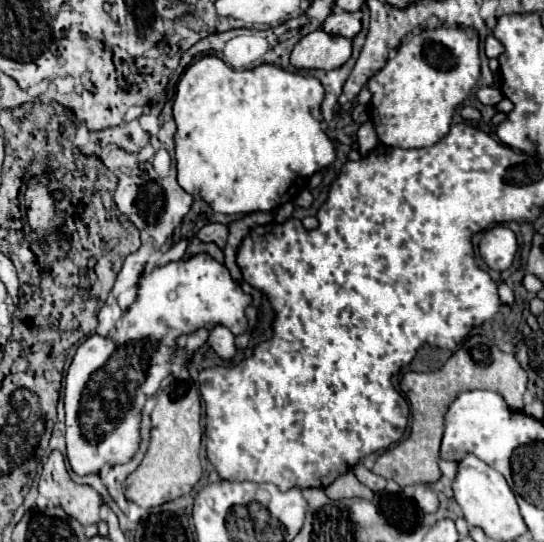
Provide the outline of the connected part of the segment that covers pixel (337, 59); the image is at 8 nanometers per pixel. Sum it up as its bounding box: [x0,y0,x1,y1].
[290,29,352,69]

